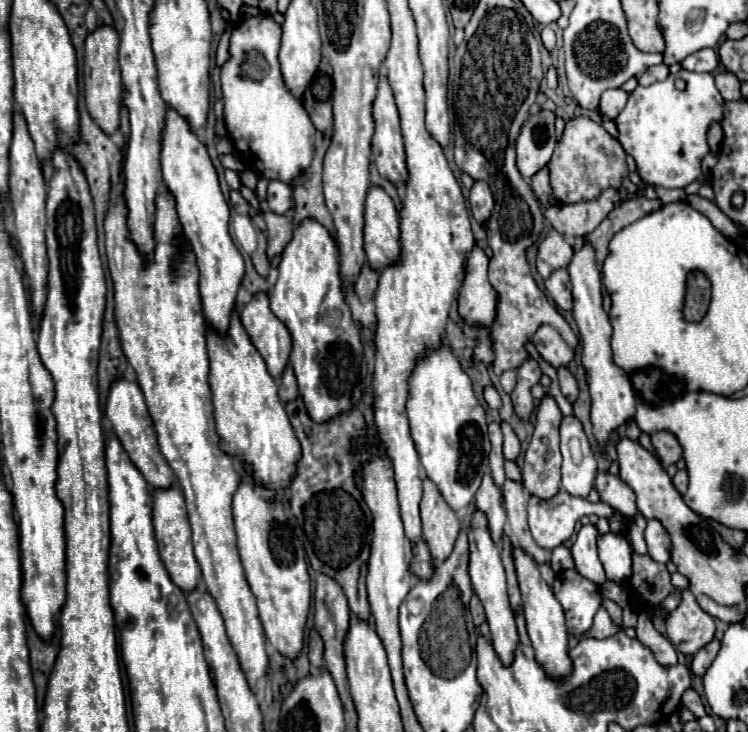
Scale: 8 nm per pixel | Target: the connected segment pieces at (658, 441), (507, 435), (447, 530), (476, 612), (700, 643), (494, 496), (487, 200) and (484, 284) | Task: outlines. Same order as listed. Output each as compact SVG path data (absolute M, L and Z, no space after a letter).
M658 431L650 439L652 439L656 455L658 455L658 459L662 461L664 467L674 465L682 457L682 449L680 449L680 445L678 445L678 441L676 441L676 437L672 433Z
M502 423L502 431L504 431L504 457L506 459L516 459L520 453L520 441L514 435L514 431L510 429L508 423Z
M424 479L424 495L420 501L420 517L422 517L422 537L430 547L430 553L436 563L448 559L454 549L454 541L462 529L462 521L448 507L438 487Z
M472 593L472 599L470 599L470 613L472 613L472 619L474 619L474 625L480 627L484 623L484 609L482 609L482 603L480 599Z
M684 589L680 605L666 619L666 636L684 655L694 655L714 639L714 619L700 609L694 595Z
M490 473L482 477L482 485L478 493L474 495L474 505L486 513L488 517L488 529L496 545L502 545L504 537L504 523L506 523L506 511L502 507L502 491L498 485L494 485L494 479Z
M474 181L474 187L470 189L470 209L472 209L472 215L474 219L484 225L486 219L490 217L492 209L494 209L494 197L492 197L492 191L488 187L486 181Z
M472 249L466 261L466 279L458 297L458 311L466 323L472 325L490 325L496 317L496 291L488 283L488 257L482 249Z

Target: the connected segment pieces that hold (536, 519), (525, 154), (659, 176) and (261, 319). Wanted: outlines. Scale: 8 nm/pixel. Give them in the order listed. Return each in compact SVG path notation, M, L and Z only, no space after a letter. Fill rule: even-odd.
M560 489L558 495L554 495L552 499L538 499L538 497L530 497L528 501L528 525L530 525L530 533L536 541L538 547L542 549L556 549L558 545L562 545L564 541L568 541L574 533L574 527L578 523L578 519L582 515L592 515L596 513L598 517L614 517L620 515L616 509L612 509L610 505L600 503L590 503L588 499L582 497L574 497L570 493L566 493L564 489Z
M540 111L538 115L528 117L522 125L522 131L516 139L518 171L524 179L534 177L552 157L556 137L554 137L554 113Z
M682 69L648 87L638 85L630 93L624 111L616 117L620 133L618 141L634 157L636 171L644 181L668 189L682 189L702 175L700 163L708 153L706 131L712 121L722 119L722 105L724 99L714 85L712 73L692 73ZM676 77L686 81L686 91L674 87Z
M256 293L250 303L244 305L240 313L242 325L250 335L252 343L264 357L268 371L278 379L288 365L288 355L292 349L292 337L286 325L272 313L270 299L266 293Z

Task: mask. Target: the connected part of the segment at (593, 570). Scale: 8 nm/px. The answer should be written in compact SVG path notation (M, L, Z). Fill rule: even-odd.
M584 525L578 531L576 543L572 545L572 557L576 563L576 571L580 575L594 581L596 585L604 585L606 573L604 573L604 567L596 553L596 537L598 537L596 525Z

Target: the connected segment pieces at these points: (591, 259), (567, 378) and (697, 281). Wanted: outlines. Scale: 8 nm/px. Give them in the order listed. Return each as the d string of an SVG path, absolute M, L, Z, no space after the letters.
M584 241L580 247L574 247L574 255L568 265L570 283L572 283L572 295L574 295L574 319L580 329L582 337L582 365L588 371L588 385L590 385L590 397L592 397L592 423L594 423L594 435L600 445L606 443L612 429L622 425L624 421L632 419L636 413L636 395L632 389L630 379L626 377L626 371L614 365L612 351L610 351L610 335L612 327L608 321L608 315L602 309L602 285L600 285L600 267L596 265L594 249L588 241Z
M560 367L558 369L558 381L560 381L560 389L562 389L562 395L574 403L578 399L578 385L576 385L576 379L574 375L566 369L566 367Z
M694 271L688 275L688 293L684 303L684 317L686 321L698 323L704 319L710 305L710 281L704 273Z

